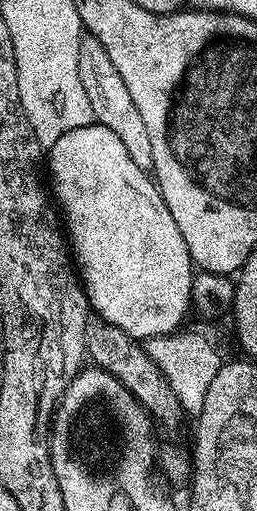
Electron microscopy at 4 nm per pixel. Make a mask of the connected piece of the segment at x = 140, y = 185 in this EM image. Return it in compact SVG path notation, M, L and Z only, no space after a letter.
M95 121L82 129L70 129L70 133L62 133L62 137L58 137L58 141L52 143L46 155L46 171L47 174L48 171L52 174L50 191L58 204L59 210L62 212L62 219L66 224L67 234L70 236L70 251L74 256L79 278L82 280L84 292L88 297L89 308L95 314L97 311L100 314L97 316L103 322L110 325L118 325L118 329L122 329L129 337L137 341L147 341L159 335L171 335L181 330L185 326L184 318L187 317L188 313L190 315L193 310L192 279L194 276L194 264L190 253L186 249L186 241L182 241L182 233L178 233L178 221L174 221L174 217L162 197L160 188L156 186L155 178L138 165L134 165L134 160L130 158L130 153L126 153L126 145L122 145L122 140L114 133L110 133L110 129L106 129Z

